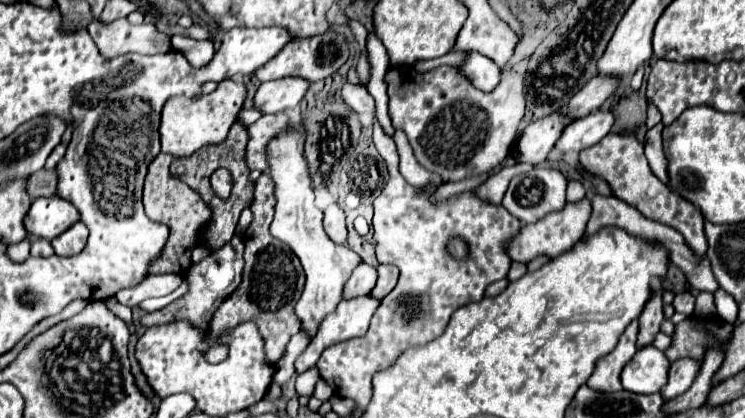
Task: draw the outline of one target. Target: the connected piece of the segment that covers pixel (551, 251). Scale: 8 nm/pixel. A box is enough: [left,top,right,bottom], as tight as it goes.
[506,199,592,265]

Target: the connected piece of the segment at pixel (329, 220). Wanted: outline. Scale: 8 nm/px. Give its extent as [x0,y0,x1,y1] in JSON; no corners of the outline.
[324,203,346,245]

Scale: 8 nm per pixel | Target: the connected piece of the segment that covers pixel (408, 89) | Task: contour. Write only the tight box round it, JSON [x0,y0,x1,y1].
[384,59,528,181]

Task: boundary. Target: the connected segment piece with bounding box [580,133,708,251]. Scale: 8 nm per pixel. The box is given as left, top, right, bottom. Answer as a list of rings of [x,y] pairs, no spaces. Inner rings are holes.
[[[610,133],[610,135],[606,135],[600,143],[580,151],[580,165],[584,171],[588,171],[596,177],[602,177],[610,185],[614,197],[620,197],[622,201],[630,203],[644,217],[666,223],[670,227],[676,227],[688,239],[688,245],[696,247],[696,251],[708,249],[704,233],[702,233],[704,217],[702,217],[700,209],[696,205],[692,205],[688,199],[670,191],[652,173],[652,169],[646,161],[646,155],[644,155],[644,145],[638,143],[634,133]]]

